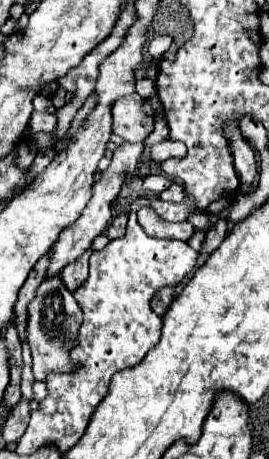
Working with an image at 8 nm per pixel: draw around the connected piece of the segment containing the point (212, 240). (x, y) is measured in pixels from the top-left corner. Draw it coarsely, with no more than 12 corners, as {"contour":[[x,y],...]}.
{"contour":[[219,221],[207,233],[203,251],[207,253],[223,243],[227,221]]}

